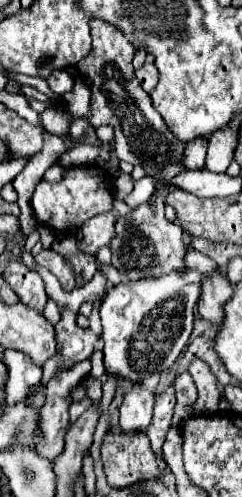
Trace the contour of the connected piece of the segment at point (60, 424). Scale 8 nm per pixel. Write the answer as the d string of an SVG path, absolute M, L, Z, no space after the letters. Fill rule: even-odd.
M90 359L79 362L75 368L69 368L67 372L59 372L55 380L51 380L45 388L47 402L41 408L39 416L39 436L35 440L35 452L41 458L53 460L63 452L65 446L65 434L69 428L69 392L73 386L77 386L91 370Z

